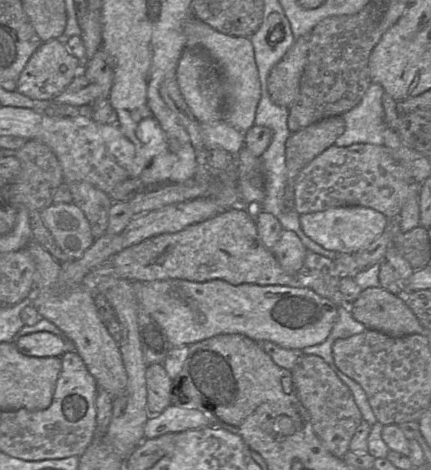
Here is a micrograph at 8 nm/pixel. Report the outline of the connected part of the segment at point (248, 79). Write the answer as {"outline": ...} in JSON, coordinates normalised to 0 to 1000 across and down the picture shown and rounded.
{"outline":[[[448,34],[432,43],[425,66],[432,79],[432,100],[476,109],[510,147],[522,200],[517,257],[557,279],[585,272],[603,213],[603,172],[589,104],[578,79],[513,70]]]}

